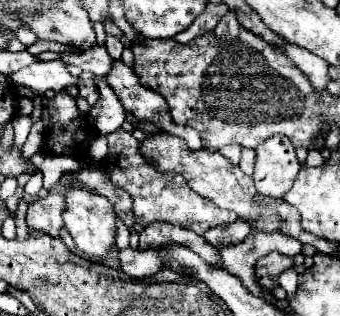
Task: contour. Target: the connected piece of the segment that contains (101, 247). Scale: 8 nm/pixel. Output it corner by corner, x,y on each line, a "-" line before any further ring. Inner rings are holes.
76,184
66,188
64,198
66,198
64,226
72,234
78,250
84,252
86,256
98,256
98,258
106,256
108,250
114,244
114,238
116,238
116,226
114,226
116,214
114,214
112,204
104,196
92,192
92,190
84,188
84,186
76,186

